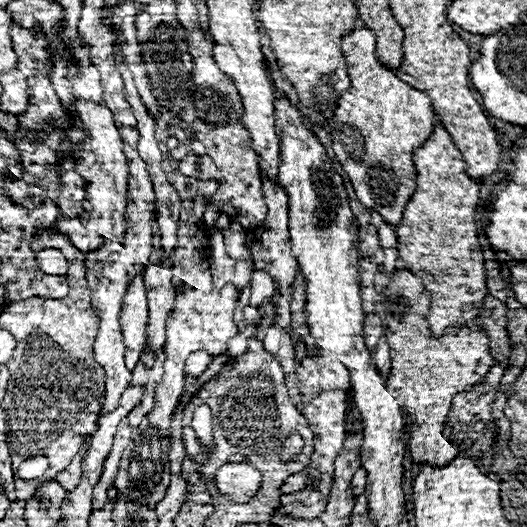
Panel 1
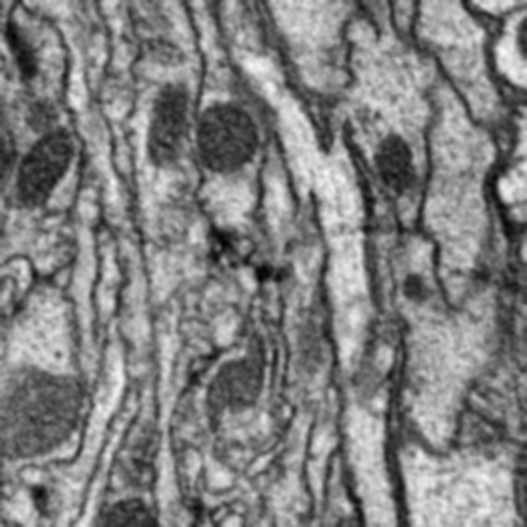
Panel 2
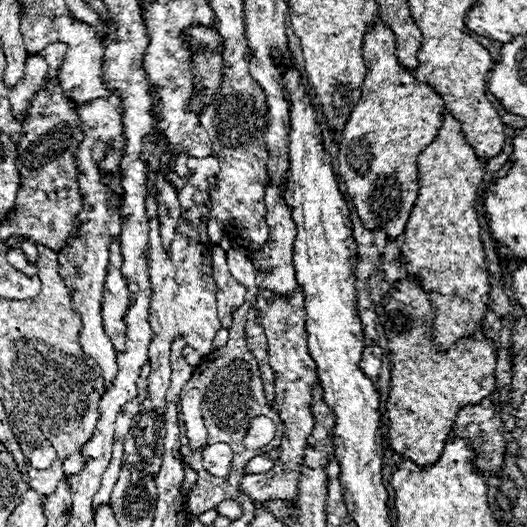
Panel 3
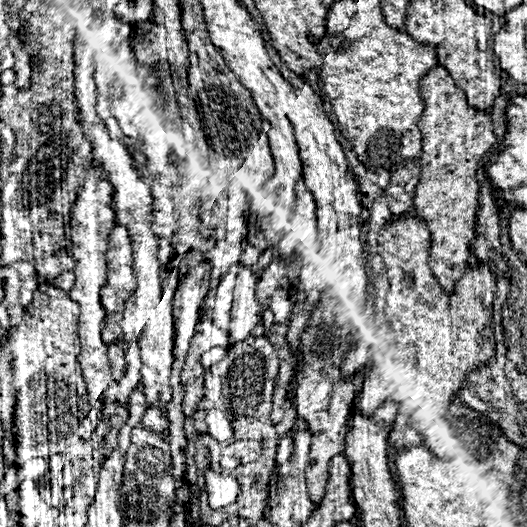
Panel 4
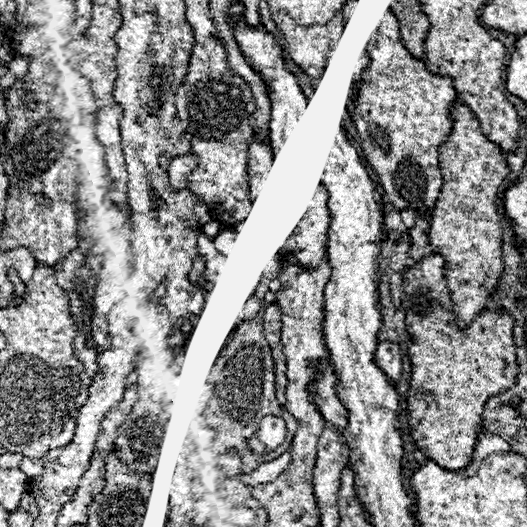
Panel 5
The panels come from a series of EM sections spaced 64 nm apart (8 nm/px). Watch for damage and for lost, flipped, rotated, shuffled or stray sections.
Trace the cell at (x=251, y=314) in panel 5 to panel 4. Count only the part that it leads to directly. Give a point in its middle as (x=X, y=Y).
(x=231, y=302)

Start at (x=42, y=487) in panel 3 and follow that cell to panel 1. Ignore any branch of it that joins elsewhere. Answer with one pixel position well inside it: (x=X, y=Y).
(x=55, y=397)

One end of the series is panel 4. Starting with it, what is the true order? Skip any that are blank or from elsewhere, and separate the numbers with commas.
4, 2, 5, 3, 1

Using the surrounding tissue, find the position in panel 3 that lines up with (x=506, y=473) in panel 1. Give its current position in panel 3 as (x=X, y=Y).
(x=515, y=494)

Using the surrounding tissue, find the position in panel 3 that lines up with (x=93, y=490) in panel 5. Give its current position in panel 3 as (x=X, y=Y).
(x=114, y=480)

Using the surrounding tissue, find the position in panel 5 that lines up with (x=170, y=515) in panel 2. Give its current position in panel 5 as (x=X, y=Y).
(x=185, y=512)

